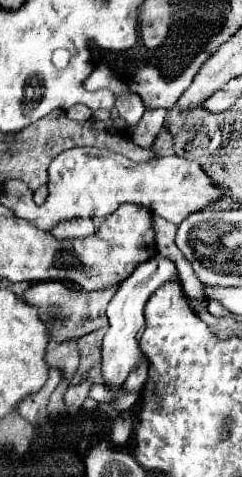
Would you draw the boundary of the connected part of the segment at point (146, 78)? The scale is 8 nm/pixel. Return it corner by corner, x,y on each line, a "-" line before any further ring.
201,52
181,76
171,78
171,80
161,76
161,72
157,68
143,66
135,72
129,86
133,92
137,92
141,96
145,108
171,108
179,100
179,96
189,88
197,70
201,68
201,64
207,58
209,58
209,54

